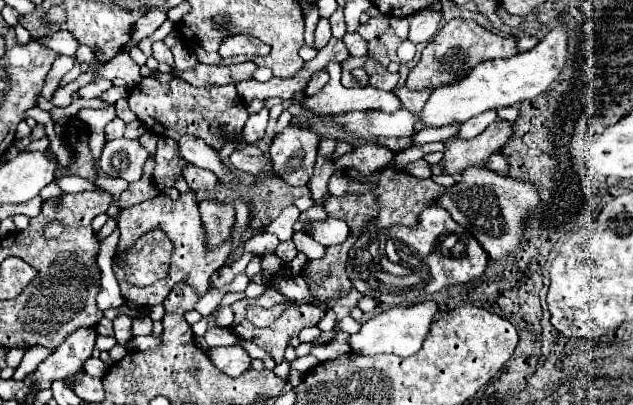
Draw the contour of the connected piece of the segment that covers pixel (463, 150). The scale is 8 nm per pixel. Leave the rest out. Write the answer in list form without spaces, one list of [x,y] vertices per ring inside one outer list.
[[[496,120],[476,138],[470,140],[448,138],[444,160],[432,166],[432,174],[454,176],[454,174],[462,174],[468,166],[484,166],[492,154],[504,148],[508,136],[512,136],[512,124],[506,120]]]

